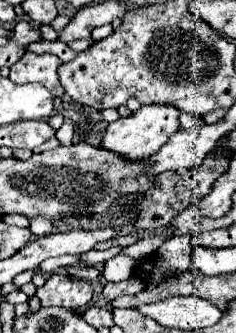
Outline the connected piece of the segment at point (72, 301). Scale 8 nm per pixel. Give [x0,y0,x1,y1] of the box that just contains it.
[36,274,92,308]

